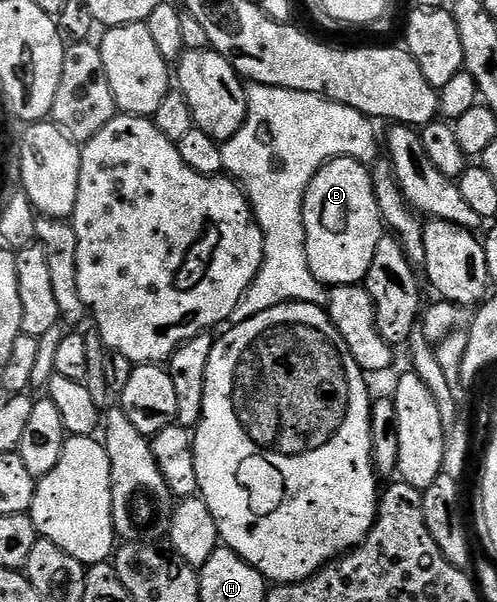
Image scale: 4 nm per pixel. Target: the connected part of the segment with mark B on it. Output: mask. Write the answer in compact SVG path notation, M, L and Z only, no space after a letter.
M330 159L315 173L315 177L305 188L305 204L301 214L305 222L305 244L307 245L307 265L320 283L329 287L360 284L371 260L375 257L375 245L379 245L383 234L383 224L379 205L375 201L373 176L370 168L357 159Z

